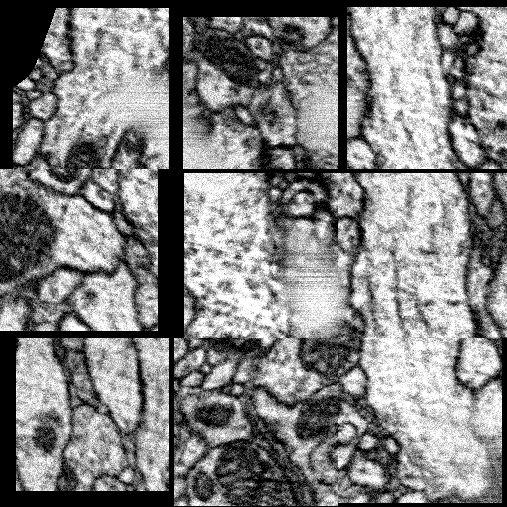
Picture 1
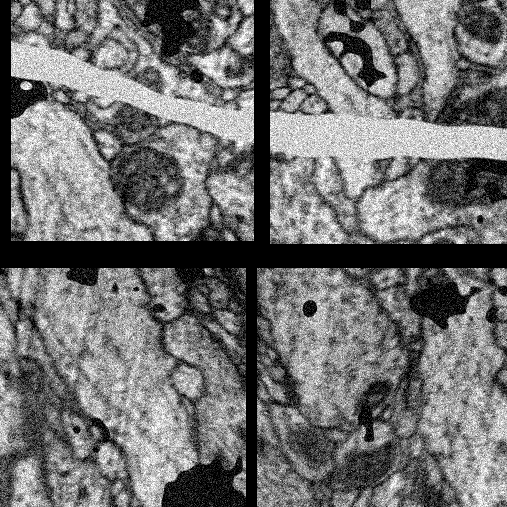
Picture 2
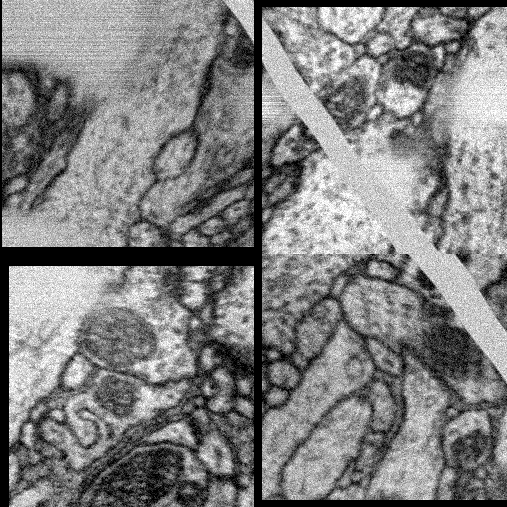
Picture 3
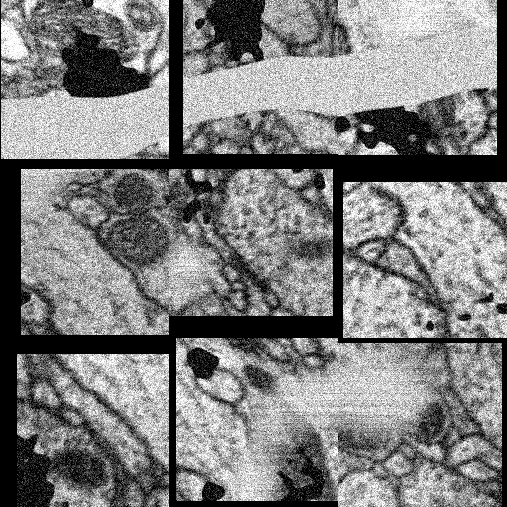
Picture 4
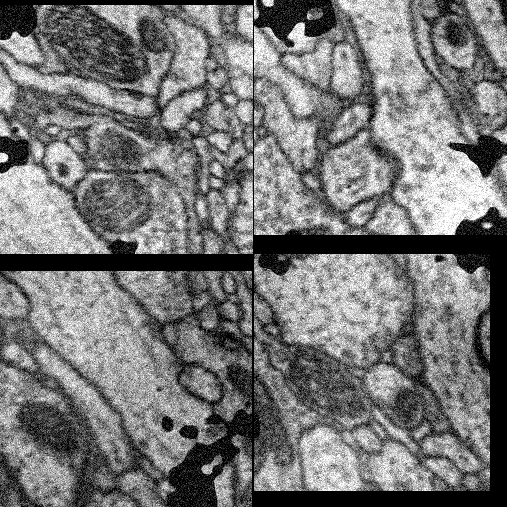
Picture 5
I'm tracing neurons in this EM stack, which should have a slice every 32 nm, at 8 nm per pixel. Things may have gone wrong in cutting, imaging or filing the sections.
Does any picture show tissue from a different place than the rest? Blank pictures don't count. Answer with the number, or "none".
none

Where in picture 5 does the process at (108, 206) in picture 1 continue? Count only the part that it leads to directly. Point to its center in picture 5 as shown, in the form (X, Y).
(359, 216)

